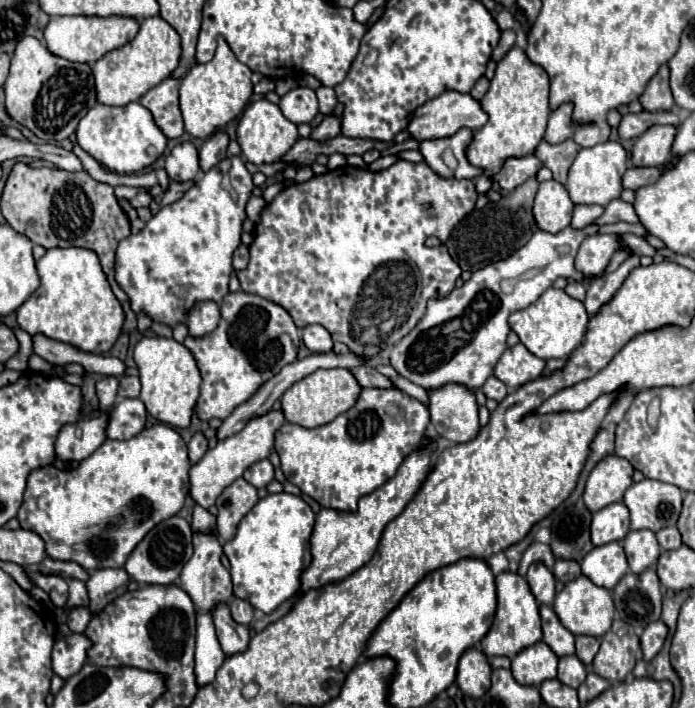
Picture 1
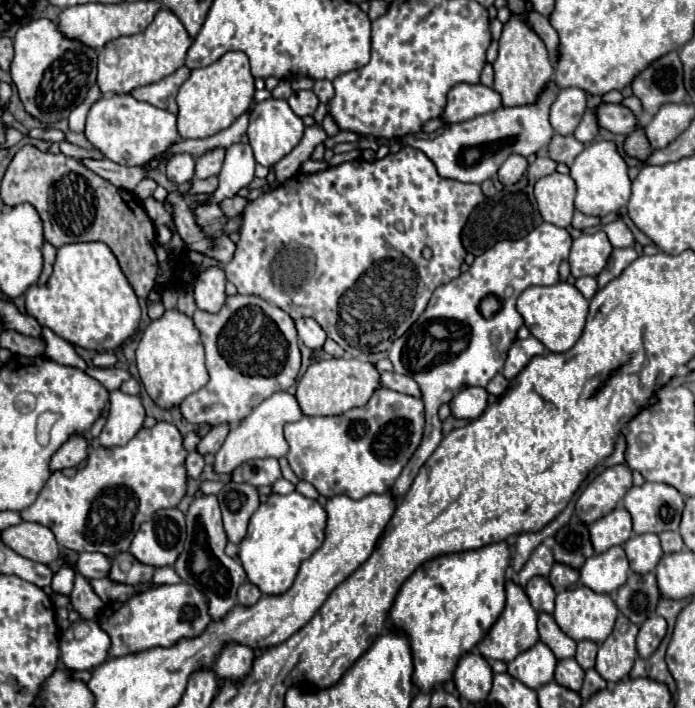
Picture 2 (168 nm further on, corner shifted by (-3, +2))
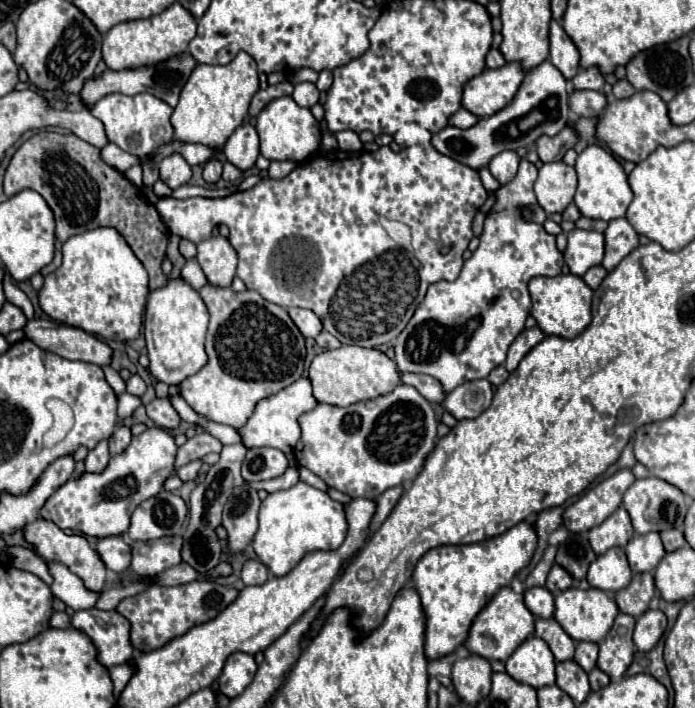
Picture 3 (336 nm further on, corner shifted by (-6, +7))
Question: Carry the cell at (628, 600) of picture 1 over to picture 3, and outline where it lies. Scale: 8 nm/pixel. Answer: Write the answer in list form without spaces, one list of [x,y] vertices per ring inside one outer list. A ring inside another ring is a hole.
[[[637,573],[637,575],[633,575],[633,581],[629,583],[629,587],[621,589],[615,595],[615,601],[617,601],[617,607],[621,613],[639,617],[649,609],[649,601],[653,595],[655,595],[653,575]]]

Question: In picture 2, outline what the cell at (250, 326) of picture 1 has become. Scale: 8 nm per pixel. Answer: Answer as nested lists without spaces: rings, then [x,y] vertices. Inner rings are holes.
[[[228,296],[226,304],[218,314],[204,314],[202,310],[196,310],[194,326],[198,328],[202,336],[202,344],[206,350],[206,366],[210,380],[204,388],[200,388],[196,394],[190,394],[182,404],[180,412],[182,416],[192,424],[240,424],[262,400],[272,396],[278,390],[288,390],[298,376],[300,370],[300,350],[298,350],[298,332],[294,326],[294,320],[280,310],[278,306],[258,298],[258,296]]]

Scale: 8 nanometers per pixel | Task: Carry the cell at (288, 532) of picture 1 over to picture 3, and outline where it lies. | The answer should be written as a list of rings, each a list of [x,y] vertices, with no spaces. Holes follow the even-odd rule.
[[[303,481],[291,489],[267,495],[259,509],[259,529],[253,537],[257,557],[269,567],[273,575],[287,575],[303,555],[311,551],[339,549],[347,537],[345,507],[333,501],[325,491],[315,489]]]

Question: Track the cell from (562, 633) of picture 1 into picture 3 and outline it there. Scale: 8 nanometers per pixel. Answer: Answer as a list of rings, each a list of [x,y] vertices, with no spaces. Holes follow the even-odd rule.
[[[537,619],[535,621],[535,637],[543,639],[549,645],[555,661],[569,661],[569,659],[573,659],[575,643],[559,627],[559,623],[555,619]]]

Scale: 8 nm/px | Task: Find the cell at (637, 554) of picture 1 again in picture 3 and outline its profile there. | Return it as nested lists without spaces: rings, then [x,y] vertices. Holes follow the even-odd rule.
[[[645,533],[645,535],[635,535],[627,547],[625,547],[629,565],[633,573],[643,573],[643,571],[655,571],[657,563],[663,559],[663,543],[659,533]]]

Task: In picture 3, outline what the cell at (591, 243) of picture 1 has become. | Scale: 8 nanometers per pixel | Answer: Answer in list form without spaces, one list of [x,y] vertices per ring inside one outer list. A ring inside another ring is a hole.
[[[585,229],[569,231],[563,257],[573,275],[585,275],[587,269],[601,265],[603,261],[603,233]]]

